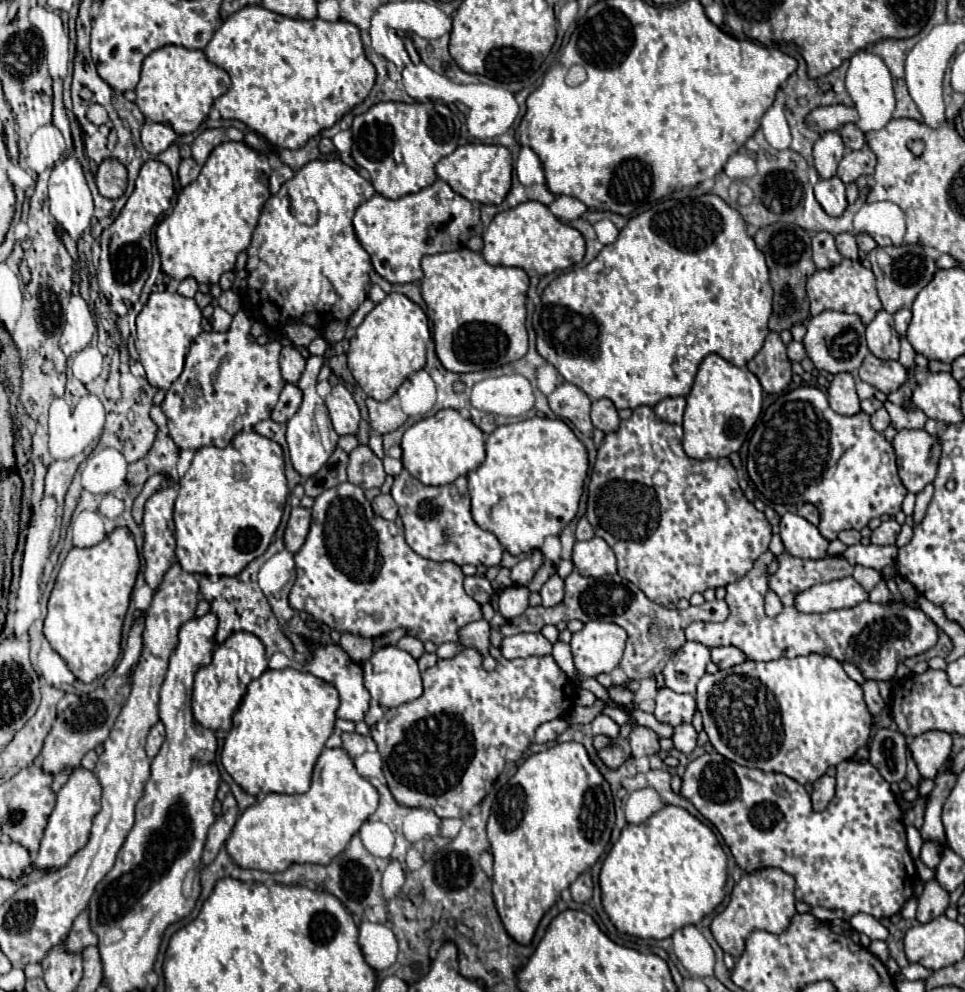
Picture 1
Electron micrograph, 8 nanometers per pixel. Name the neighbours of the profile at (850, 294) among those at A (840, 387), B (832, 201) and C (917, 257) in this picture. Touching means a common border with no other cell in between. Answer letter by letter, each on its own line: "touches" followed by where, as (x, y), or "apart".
A: apart
B: apart
C: touches (876, 288)

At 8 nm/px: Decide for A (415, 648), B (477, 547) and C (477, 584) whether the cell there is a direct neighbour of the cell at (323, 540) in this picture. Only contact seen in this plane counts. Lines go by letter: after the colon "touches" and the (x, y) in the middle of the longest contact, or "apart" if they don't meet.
A: touches (415, 637)
B: touches (421, 555)
C: touches (469, 595)

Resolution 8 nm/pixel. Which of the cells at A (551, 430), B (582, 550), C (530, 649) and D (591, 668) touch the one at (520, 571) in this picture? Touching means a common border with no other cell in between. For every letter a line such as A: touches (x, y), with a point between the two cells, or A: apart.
A: touches (530, 553)
B: apart
C: apart
D: apart

